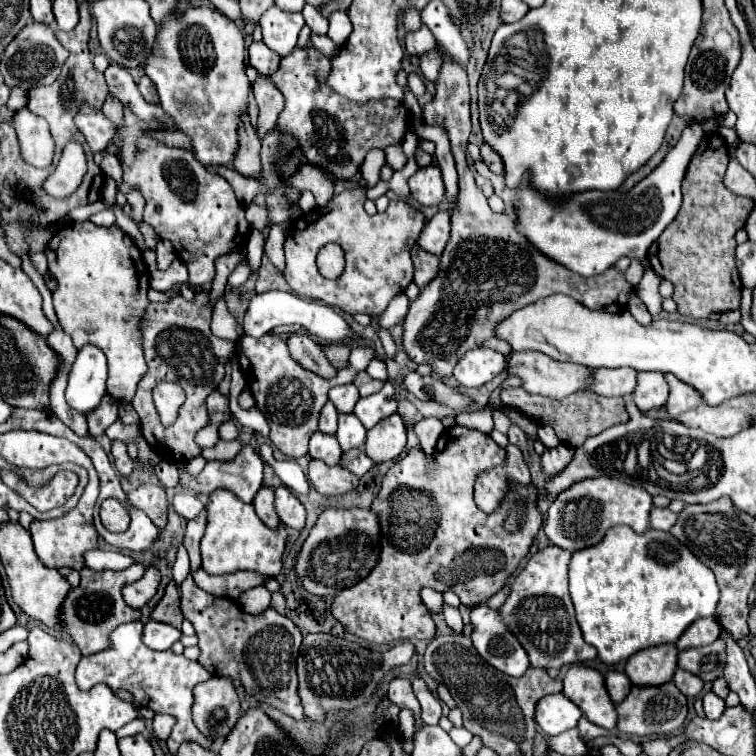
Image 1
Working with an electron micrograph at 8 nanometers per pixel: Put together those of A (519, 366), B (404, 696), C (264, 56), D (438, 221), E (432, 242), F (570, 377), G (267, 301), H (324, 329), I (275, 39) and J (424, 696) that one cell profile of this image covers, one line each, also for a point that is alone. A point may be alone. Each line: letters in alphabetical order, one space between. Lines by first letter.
A F
B
C
D E
G H
I
J

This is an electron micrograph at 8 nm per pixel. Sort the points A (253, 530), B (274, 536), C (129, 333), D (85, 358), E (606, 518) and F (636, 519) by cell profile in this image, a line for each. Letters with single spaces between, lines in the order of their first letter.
A B
C
D
E F

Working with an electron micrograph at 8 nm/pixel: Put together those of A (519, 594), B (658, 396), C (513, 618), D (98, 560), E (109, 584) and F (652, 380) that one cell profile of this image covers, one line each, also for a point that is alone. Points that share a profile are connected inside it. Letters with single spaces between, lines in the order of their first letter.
A C
B F
D
E

